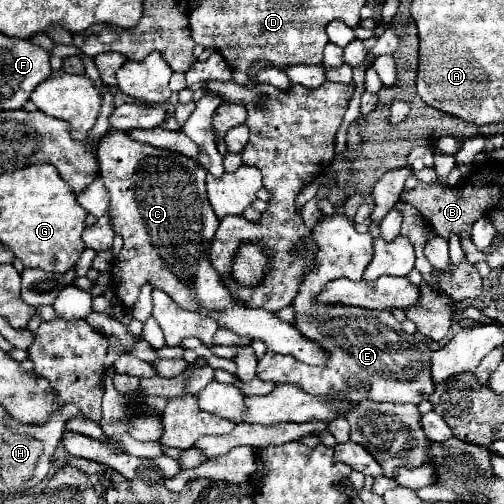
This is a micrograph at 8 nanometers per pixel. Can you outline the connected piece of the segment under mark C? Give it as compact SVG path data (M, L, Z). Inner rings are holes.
M110 130L98 144L100 176L110 194L110 218L114 230L124 238L122 252L112 266L112 282L116 296L124 306L134 306L144 284L164 290L180 308L210 316L220 328L232 330L238 336L262 340L268 350L290 354L304 364L322 366L330 354L318 344L300 334L300 330L280 320L264 308L250 308L240 302L222 282L210 262L210 238L220 224L206 196L206 168L196 160L134 142L126 132Z

